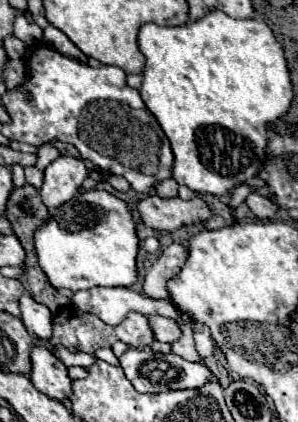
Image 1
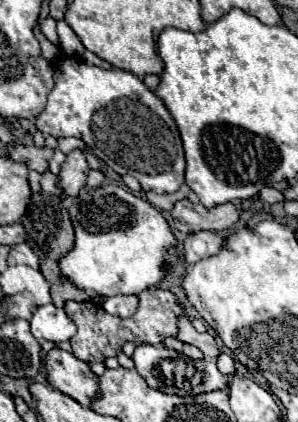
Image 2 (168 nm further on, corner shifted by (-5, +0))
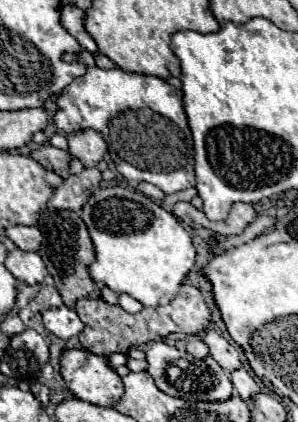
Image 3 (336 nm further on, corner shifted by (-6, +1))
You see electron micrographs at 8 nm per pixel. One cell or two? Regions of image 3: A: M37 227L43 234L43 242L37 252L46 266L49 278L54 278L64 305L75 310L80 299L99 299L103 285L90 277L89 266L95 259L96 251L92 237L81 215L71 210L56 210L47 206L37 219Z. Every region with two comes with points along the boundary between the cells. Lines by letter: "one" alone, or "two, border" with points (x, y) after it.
A: one

